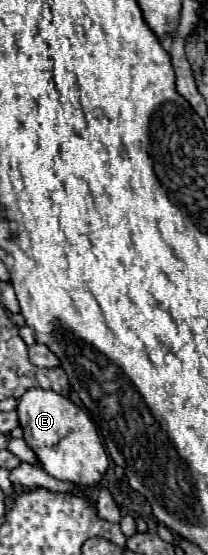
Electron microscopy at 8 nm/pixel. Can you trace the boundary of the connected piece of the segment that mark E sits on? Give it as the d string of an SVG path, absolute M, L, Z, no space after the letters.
M29 389L17 405L17 415L25 433L23 439L37 455L39 467L43 471L59 481L73 485L89 487L101 481L109 467L109 457L103 449L93 421L73 401L55 391Z

